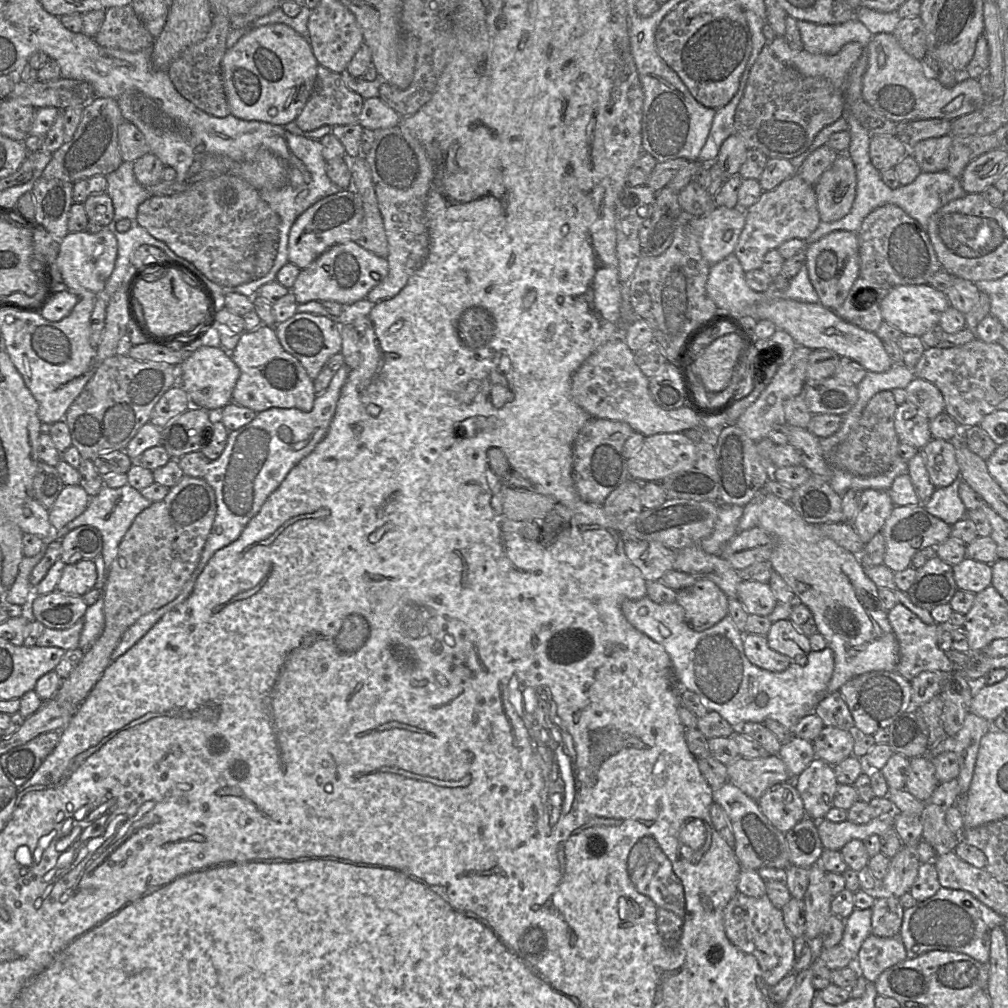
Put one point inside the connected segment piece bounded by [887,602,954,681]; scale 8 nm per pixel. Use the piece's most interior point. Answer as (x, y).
(918, 651)

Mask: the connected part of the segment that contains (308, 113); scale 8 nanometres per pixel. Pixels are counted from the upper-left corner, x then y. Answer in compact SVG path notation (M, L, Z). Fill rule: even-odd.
M319 64L312 93L298 114L295 122L304 131L313 131L322 126L336 126L358 123L364 98L352 91L344 82L340 73Z

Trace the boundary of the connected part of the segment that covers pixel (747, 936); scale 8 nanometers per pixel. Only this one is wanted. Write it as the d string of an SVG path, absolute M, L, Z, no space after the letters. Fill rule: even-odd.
M738 891L724 909L724 928L733 945L757 959L769 987L775 986L785 976L794 973L795 939L784 924L782 910L776 908L767 895L754 898Z

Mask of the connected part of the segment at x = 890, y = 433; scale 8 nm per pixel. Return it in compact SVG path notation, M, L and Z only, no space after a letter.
M891 391L876 393L864 407L860 419L844 441L830 454L830 466L856 476L874 477L887 472L898 455L900 441L894 427L898 405Z

